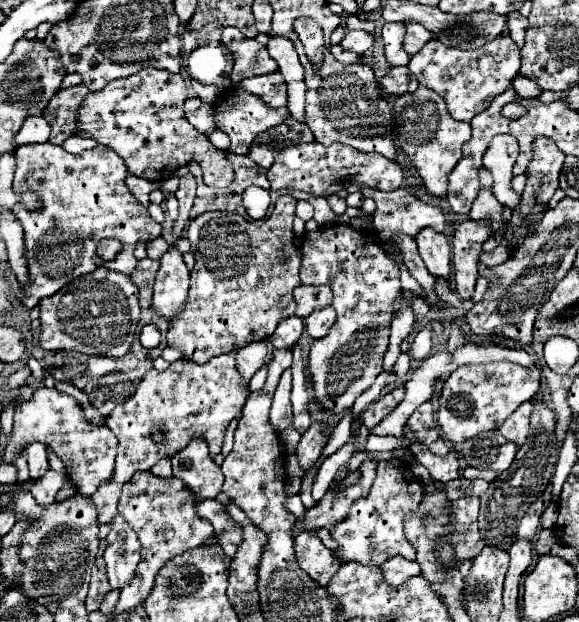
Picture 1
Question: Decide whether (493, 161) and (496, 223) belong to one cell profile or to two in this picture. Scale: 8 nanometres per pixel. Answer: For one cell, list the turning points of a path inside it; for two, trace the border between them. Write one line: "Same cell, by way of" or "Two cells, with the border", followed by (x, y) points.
Two cells, with the border (483, 166), (492, 173), (494, 178), (494, 187), (492, 187), (494, 197), (504, 206)

